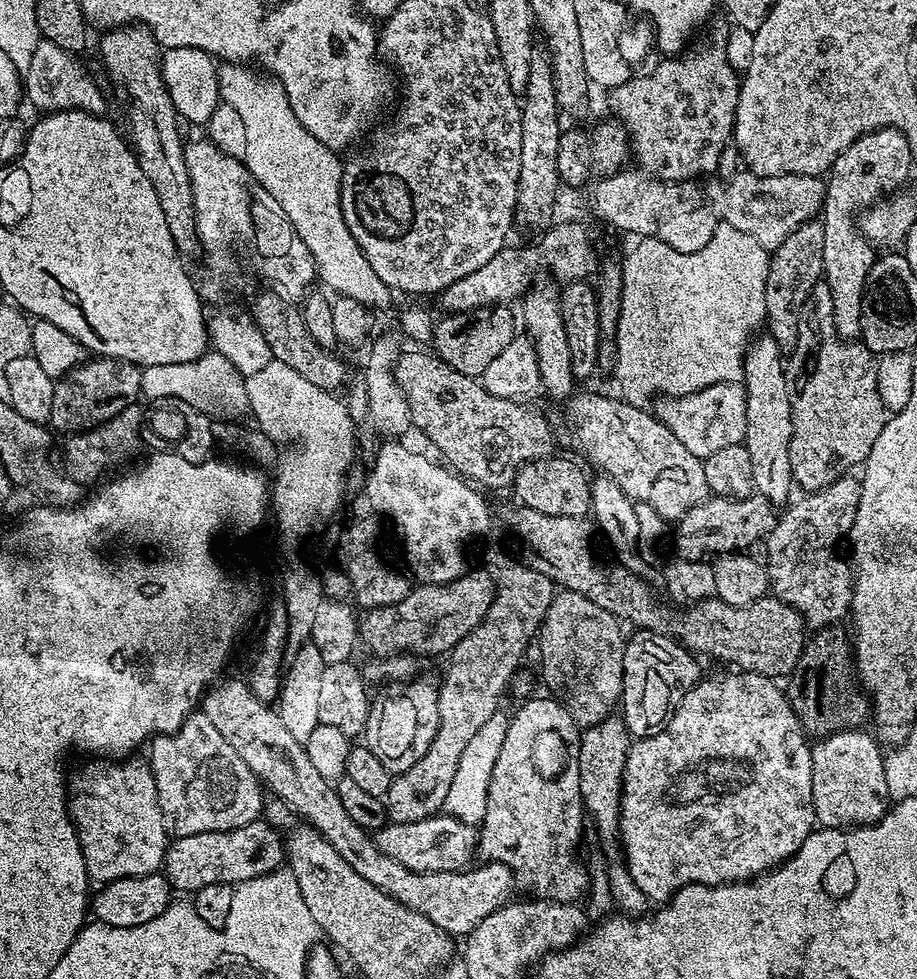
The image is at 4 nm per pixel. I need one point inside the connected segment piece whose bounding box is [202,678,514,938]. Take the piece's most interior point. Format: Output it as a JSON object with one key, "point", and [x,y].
{"point":[456,901]}

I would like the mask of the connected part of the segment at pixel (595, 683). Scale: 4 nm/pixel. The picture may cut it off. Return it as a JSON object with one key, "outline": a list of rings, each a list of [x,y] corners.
{"outline":[[[567,590],[553,595],[550,610],[544,615],[538,645],[547,691],[563,701],[581,726],[602,723],[621,699],[626,636],[620,633],[620,628],[621,621],[602,610],[602,606]]]}

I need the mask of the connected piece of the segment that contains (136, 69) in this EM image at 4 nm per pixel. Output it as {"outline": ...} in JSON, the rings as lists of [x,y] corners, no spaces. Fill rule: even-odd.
{"outline":[[[125,26],[105,31],[100,40],[100,60],[108,76],[124,91],[128,99],[128,132],[130,147],[136,154],[142,174],[150,178],[154,194],[162,205],[166,226],[170,226],[170,238],[182,254],[189,254],[201,247],[198,213],[194,210],[194,190],[190,174],[186,170],[184,144],[176,129],[178,117],[170,102],[166,82],[160,73],[162,49],[152,31],[143,26]]]}

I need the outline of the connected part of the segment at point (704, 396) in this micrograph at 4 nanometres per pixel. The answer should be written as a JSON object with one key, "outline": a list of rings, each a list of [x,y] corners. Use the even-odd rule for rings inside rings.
{"outline":[[[733,382],[731,384],[715,384],[706,386],[697,392],[691,392],[688,396],[670,396],[657,399],[654,415],[663,422],[694,454],[699,460],[704,460],[717,450],[725,446],[734,446],[743,441],[746,434],[746,398],[748,393],[744,390],[743,383]]]}

